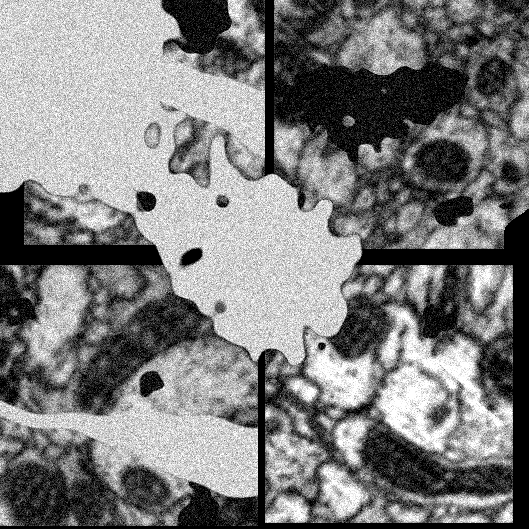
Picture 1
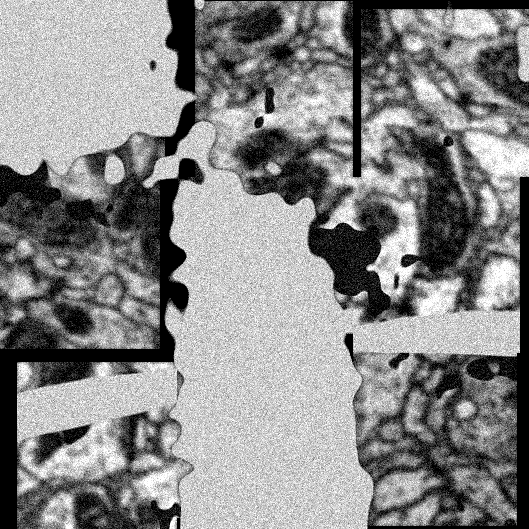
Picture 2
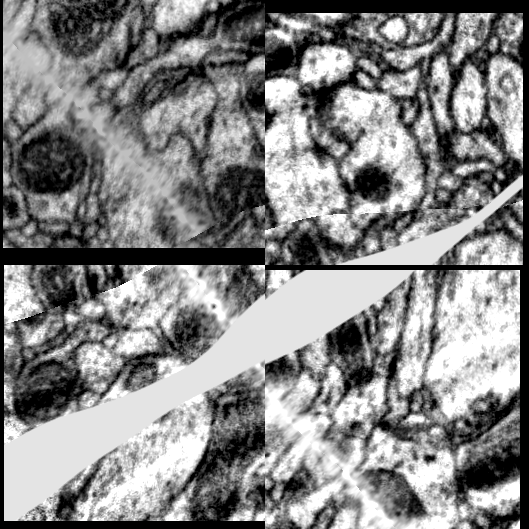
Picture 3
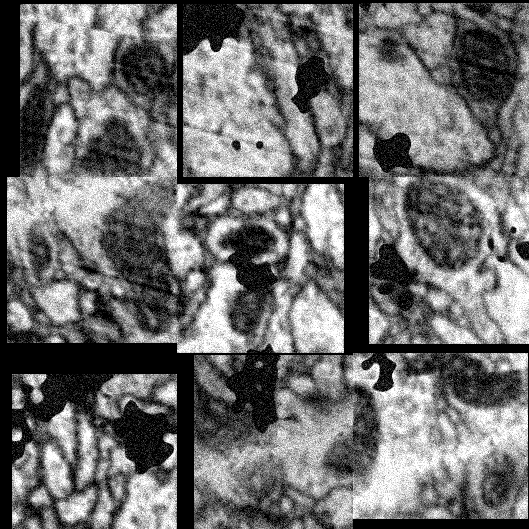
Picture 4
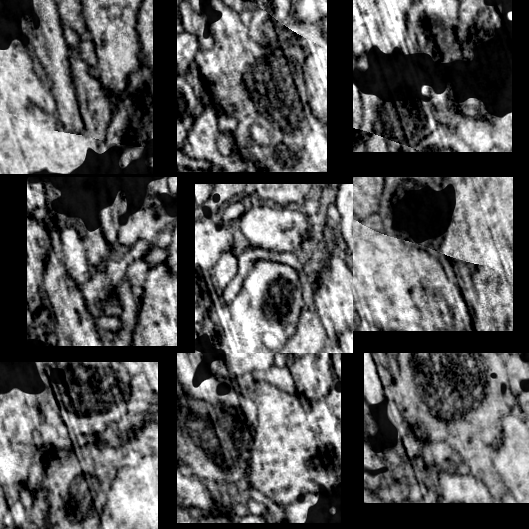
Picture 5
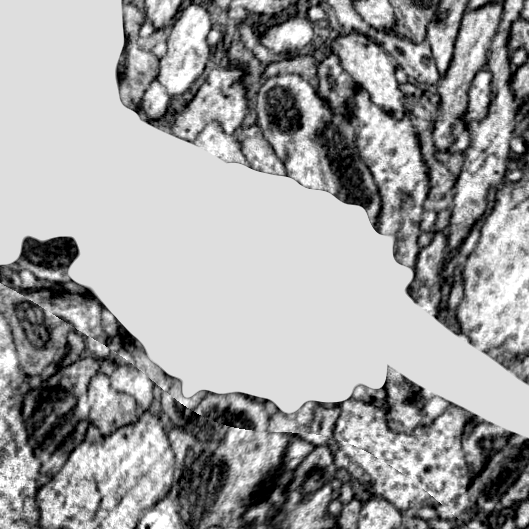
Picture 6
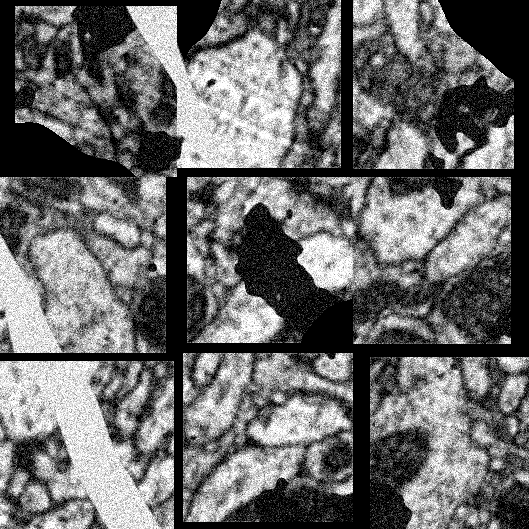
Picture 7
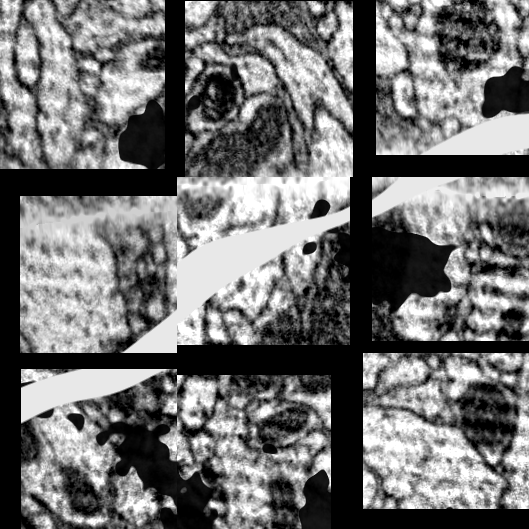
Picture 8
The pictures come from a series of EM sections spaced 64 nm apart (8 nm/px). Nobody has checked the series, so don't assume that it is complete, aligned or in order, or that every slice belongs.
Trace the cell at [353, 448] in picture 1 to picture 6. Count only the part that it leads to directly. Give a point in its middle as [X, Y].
[370, 67]

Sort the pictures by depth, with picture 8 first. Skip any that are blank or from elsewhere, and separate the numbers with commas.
8, 7, 6, 5, 4, 3, 2, 1

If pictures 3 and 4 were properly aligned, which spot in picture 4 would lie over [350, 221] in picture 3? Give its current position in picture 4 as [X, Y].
[344, 43]

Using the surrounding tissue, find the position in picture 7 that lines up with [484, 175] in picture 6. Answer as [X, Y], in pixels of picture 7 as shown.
[321, 83]

